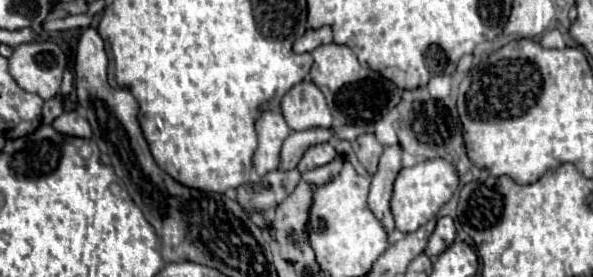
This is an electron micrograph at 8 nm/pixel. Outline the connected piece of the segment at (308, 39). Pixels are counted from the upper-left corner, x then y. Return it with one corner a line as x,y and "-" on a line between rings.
321,27
321,29
307,29
303,37
299,37
293,45
295,53
309,53
315,47
323,45
323,43
333,43
333,35
331,35
331,27

